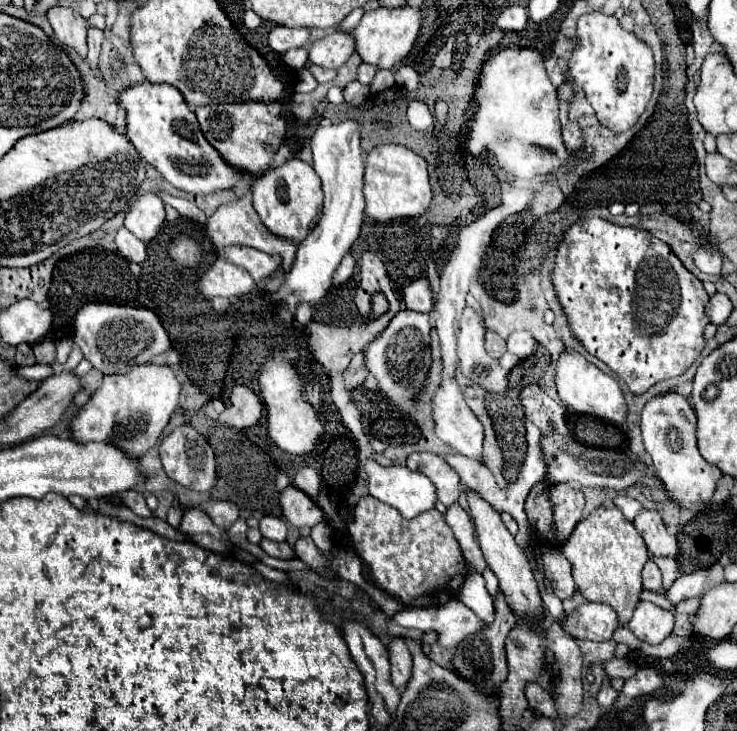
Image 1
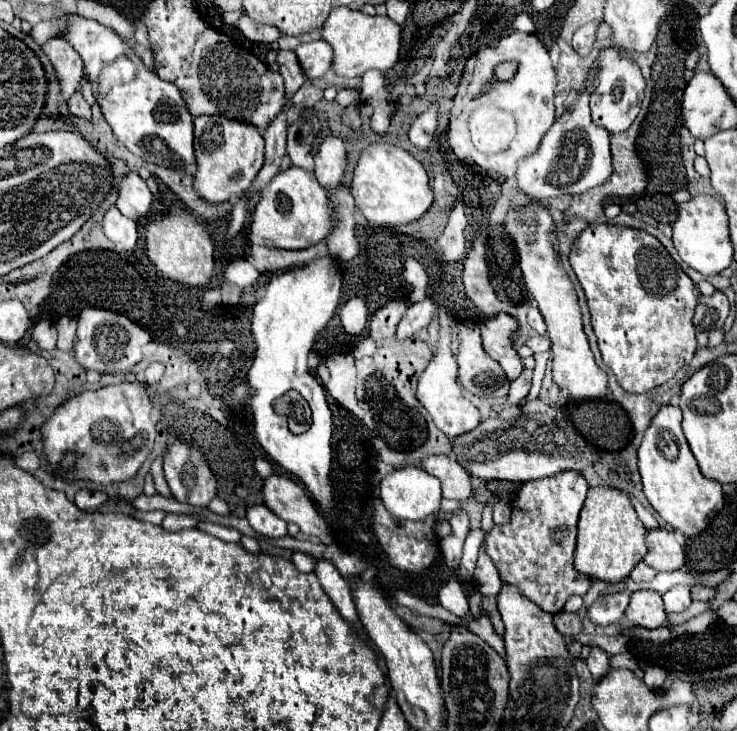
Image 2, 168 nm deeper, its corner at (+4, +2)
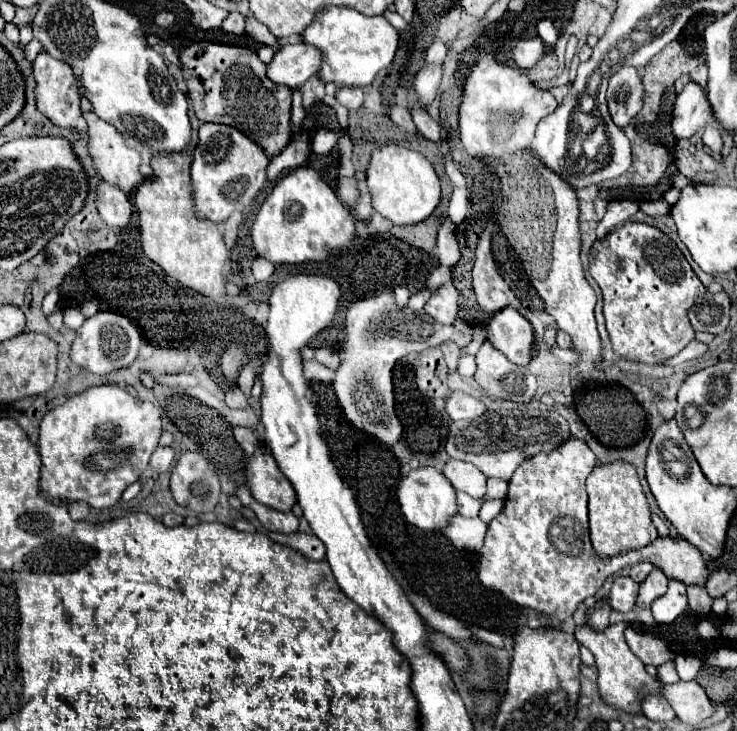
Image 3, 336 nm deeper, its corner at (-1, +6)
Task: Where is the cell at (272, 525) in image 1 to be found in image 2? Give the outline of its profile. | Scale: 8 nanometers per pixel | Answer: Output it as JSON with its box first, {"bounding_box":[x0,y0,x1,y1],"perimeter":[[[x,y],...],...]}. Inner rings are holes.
{"bounding_box":[246,504,286,538],"perimeter":[[[254,504],[246,508],[246,518],[250,526],[268,538],[282,538],[286,536],[286,522],[278,518],[274,512],[270,512],[264,504]]]}

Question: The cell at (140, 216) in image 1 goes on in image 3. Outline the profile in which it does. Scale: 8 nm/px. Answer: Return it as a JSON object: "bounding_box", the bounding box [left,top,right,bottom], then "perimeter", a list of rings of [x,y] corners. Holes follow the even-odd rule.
{"bounding_box":[85,112,145,194],"perimeter":[[[87,112],[85,114],[85,120],[87,120],[87,134],[89,134],[89,144],[87,144],[87,150],[93,158],[93,166],[97,170],[97,176],[103,178],[105,182],[113,184],[113,186],[119,186],[125,194],[133,194],[135,188],[145,180],[141,174],[139,174],[139,164],[141,164],[141,156],[135,148],[129,148],[125,144],[125,138],[123,134],[119,134],[119,130],[115,130],[115,126],[103,122],[101,118],[97,118],[97,114],[93,112]]]}

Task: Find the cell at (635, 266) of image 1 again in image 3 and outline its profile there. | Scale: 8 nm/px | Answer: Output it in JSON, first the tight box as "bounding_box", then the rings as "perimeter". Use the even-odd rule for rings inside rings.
{"bounding_box":[589,222,707,366],"perimeter":[[[625,222],[623,226],[615,228],[603,240],[595,242],[589,274],[603,292],[603,314],[607,320],[607,332],[613,350],[619,356],[655,366],[679,354],[695,338],[695,332],[687,318],[687,310],[693,306],[697,296],[701,298],[707,292],[707,288],[695,276],[693,268],[689,266],[677,244],[659,228],[641,222]]]}

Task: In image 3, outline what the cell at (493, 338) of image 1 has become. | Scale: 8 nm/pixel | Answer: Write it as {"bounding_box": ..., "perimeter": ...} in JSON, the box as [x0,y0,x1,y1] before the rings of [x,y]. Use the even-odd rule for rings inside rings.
{"bounding_box":[487,308,535,366],"perimeter":[[[505,308],[487,324],[487,340],[501,350],[513,364],[527,366],[535,350],[535,334],[527,318],[517,310]]]}

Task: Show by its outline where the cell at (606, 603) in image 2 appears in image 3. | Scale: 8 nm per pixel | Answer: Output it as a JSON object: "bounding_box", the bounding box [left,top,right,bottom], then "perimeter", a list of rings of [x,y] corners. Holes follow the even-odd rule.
{"bounding_box":[609,578,639,612],"perimeter":[[[615,578],[613,586],[611,586],[611,594],[609,594],[609,602],[613,606],[613,610],[617,612],[629,612],[633,610],[635,606],[635,600],[637,600],[637,590],[639,590],[639,584],[631,578]]]}

